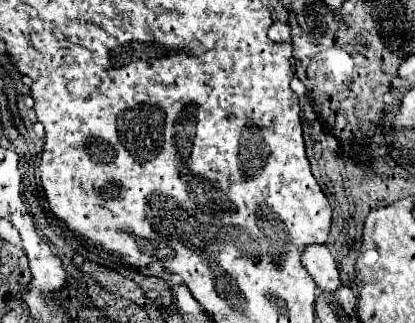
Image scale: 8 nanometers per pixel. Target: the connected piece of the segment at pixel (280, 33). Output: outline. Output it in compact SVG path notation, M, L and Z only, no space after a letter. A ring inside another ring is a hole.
M276 21L276 23L270 27L268 37L270 37L272 41L276 41L276 43L288 43L288 41L290 41L290 27L288 27L286 23Z

